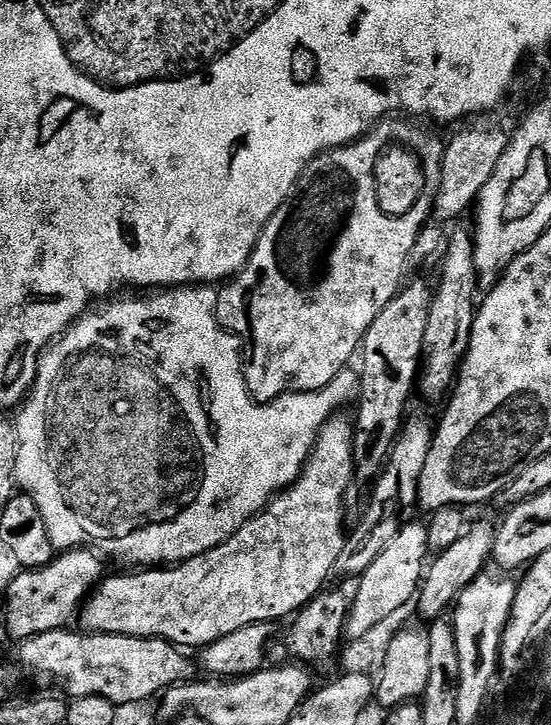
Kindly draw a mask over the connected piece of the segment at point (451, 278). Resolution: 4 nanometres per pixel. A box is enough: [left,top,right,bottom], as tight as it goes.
[418,228,478,401]

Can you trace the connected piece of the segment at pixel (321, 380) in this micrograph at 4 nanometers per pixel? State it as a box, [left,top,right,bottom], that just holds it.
[216,118,445,404]

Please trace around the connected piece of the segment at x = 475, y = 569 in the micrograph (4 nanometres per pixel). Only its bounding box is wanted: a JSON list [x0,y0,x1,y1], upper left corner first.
[418,520,497,622]

